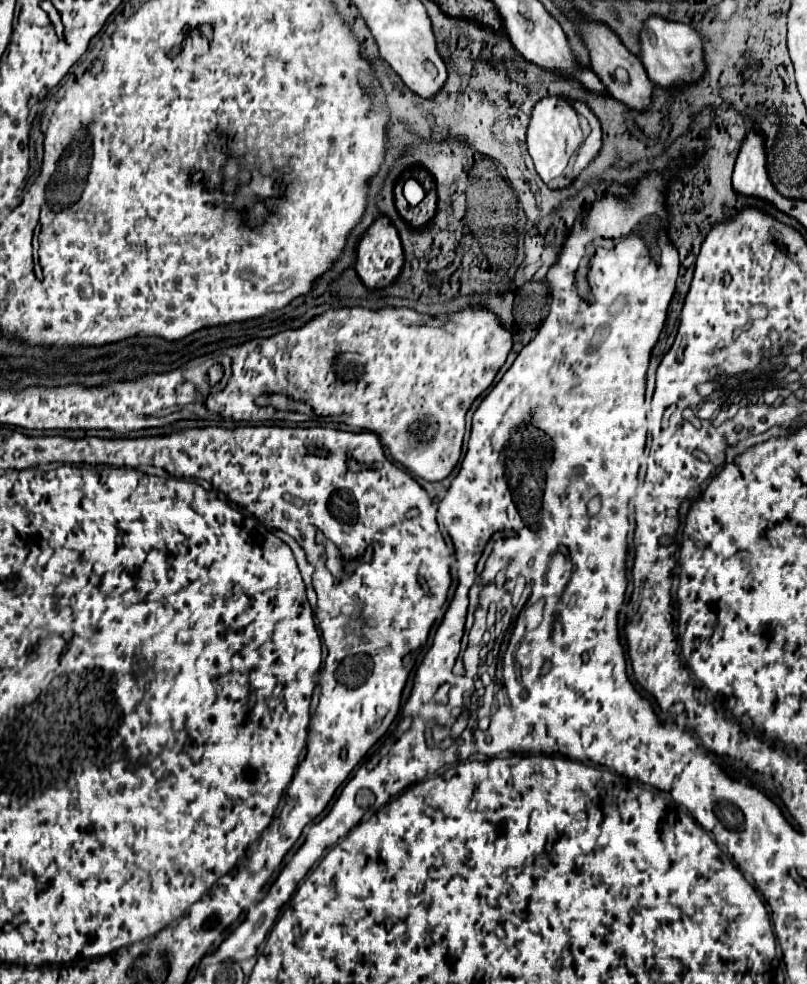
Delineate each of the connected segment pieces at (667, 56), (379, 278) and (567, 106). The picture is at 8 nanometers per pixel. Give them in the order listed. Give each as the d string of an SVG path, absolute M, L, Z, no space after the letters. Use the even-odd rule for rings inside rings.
M653 15L653 19L647 19L645 27L641 27L639 59L641 59L649 79L661 87L675 87L675 85L685 85L685 83L697 81L705 71L699 33L685 23L659 19L659 17L661 15Z
M379 217L357 243L357 273L367 287L387 287L403 265L403 247L393 223Z
M547 95L535 103L529 119L527 149L535 171L551 189L567 187L571 183L569 179L577 177L597 155L599 147L601 123L585 101L575 101L565 95Z

